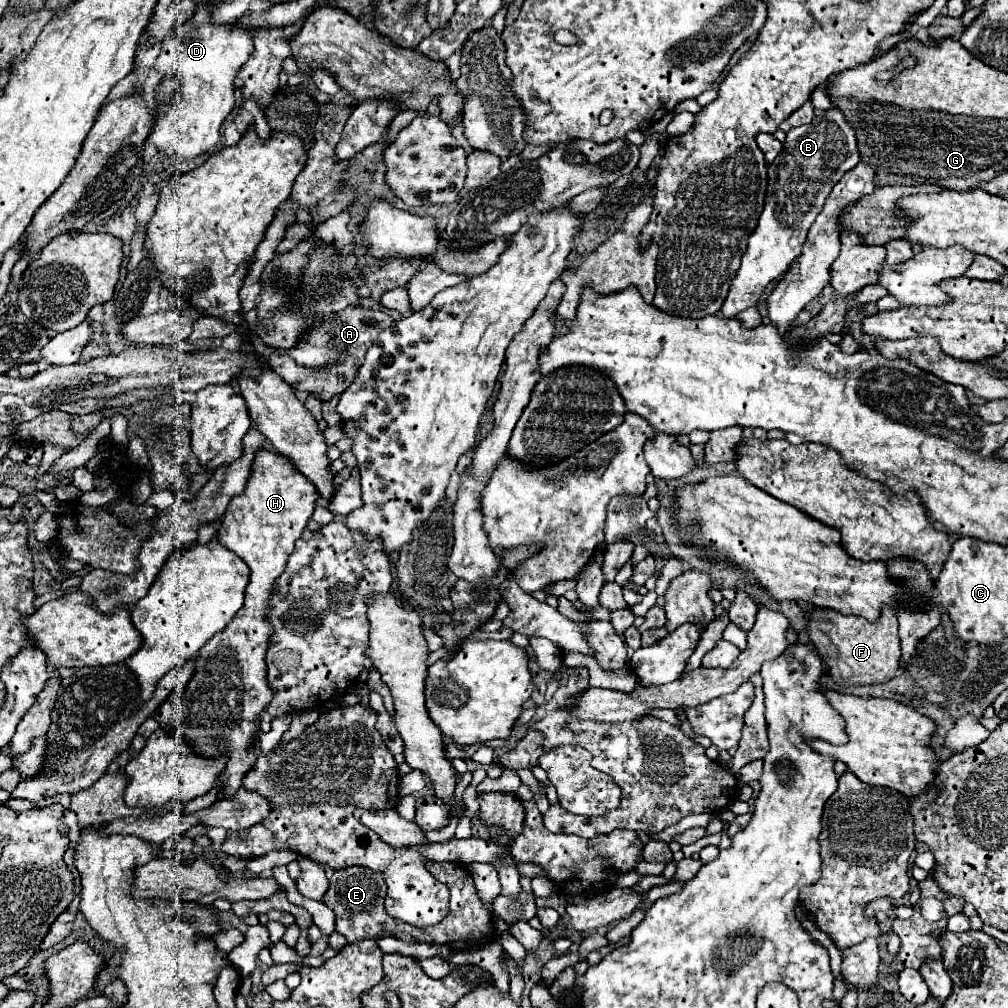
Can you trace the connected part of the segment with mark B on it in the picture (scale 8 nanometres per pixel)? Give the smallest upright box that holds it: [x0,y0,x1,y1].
[719,107,861,317]

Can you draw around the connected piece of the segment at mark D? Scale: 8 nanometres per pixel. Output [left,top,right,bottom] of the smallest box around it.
[147,7,253,161]

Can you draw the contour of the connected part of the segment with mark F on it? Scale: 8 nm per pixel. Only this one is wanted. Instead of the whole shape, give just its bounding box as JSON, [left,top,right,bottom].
[805,607,901,687]

